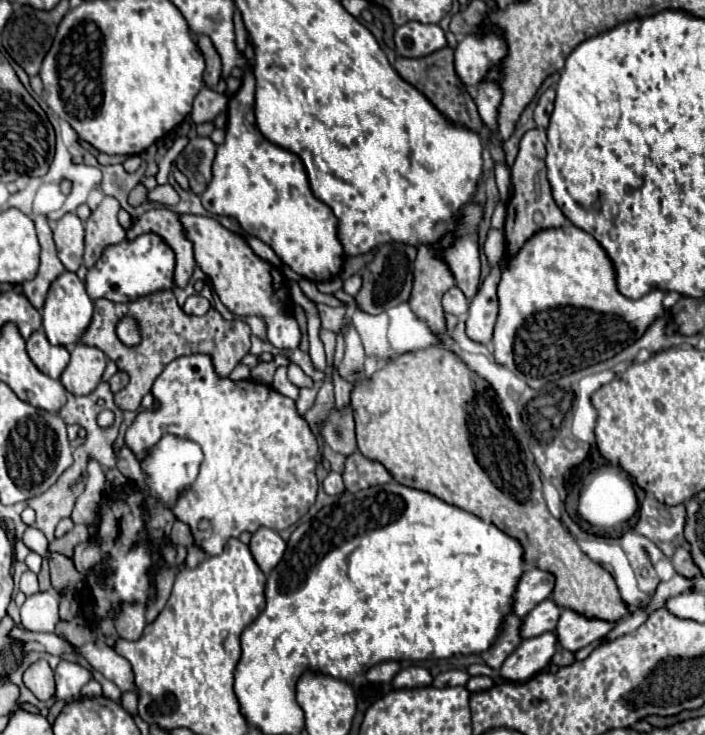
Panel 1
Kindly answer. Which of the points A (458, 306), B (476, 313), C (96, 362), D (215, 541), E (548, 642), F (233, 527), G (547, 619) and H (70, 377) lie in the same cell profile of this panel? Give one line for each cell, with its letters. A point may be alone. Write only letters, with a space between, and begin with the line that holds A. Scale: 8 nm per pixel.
A
B
C H
D F
E
G

